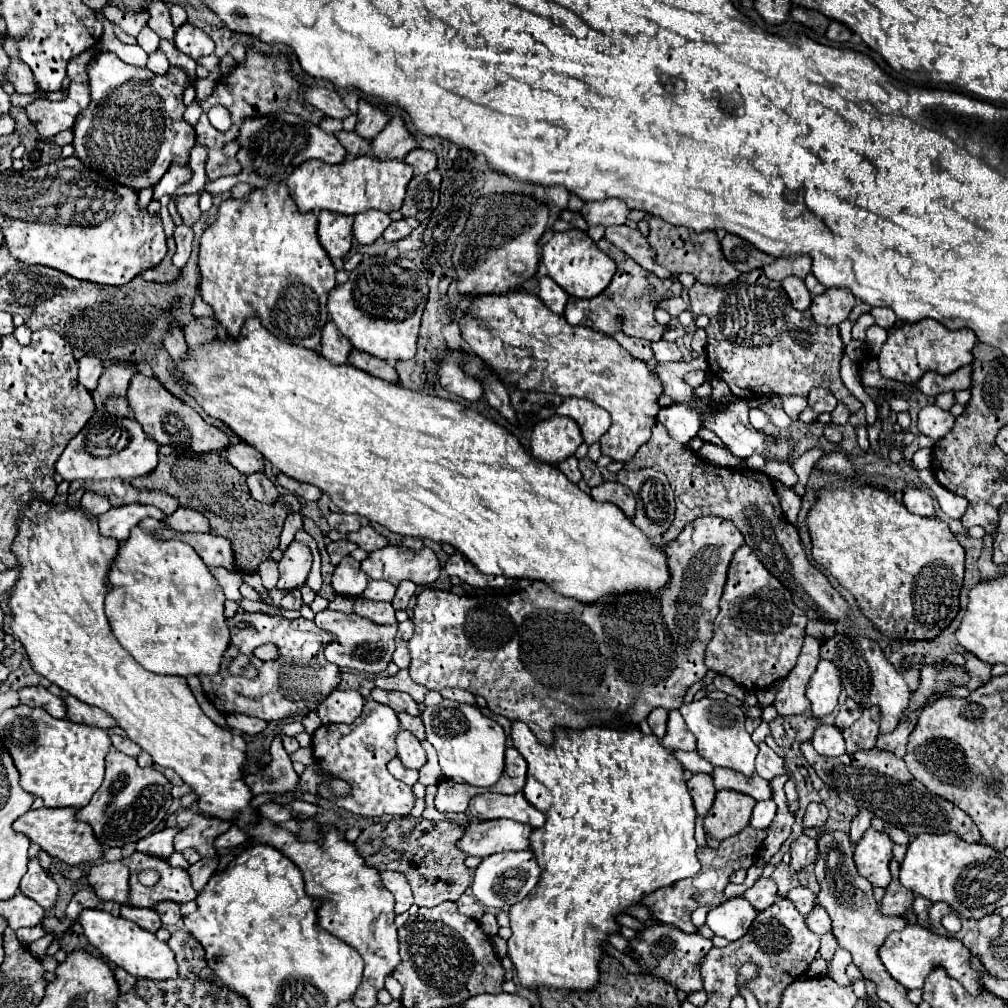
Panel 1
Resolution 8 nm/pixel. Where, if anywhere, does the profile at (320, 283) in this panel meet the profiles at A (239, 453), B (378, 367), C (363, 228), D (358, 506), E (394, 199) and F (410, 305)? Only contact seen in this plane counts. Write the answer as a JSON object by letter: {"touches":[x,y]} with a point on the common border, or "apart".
{"A":"apart","B":"apart","C":"apart","D":{"touches":[271,333]},"E":{"touches":[295,202]},"F":{"touches":[326,303]}}

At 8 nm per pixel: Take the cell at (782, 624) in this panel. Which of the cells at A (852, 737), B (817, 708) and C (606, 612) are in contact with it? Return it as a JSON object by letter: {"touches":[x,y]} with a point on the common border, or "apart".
{"A":"apart","B":"apart","C":{"touches":[718,608]}}

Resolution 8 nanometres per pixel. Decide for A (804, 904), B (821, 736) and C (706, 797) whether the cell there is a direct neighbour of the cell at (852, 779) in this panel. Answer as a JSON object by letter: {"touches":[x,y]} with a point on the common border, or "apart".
{"A":"apart","B":{"touches":[824,755]},"C":"apart"}

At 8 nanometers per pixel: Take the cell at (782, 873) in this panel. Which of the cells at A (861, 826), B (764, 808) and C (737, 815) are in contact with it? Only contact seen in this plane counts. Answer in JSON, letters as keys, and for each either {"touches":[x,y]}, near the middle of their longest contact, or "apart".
{"A":"apart","B":"apart","C":"apart"}

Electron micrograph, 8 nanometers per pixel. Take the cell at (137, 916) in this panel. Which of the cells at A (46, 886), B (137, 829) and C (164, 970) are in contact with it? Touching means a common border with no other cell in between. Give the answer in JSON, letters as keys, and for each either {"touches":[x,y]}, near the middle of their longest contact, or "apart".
{"A":"apart","B":"apart","C":{"touches":[136,923]}}

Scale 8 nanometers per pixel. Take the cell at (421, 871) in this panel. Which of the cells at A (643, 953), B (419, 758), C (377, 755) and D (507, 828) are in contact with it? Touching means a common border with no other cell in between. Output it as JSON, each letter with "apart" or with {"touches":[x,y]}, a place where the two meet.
{"A":"apart","B":"apart","C":{"touches":[396,817]},"D":{"touches":[458,847]}}

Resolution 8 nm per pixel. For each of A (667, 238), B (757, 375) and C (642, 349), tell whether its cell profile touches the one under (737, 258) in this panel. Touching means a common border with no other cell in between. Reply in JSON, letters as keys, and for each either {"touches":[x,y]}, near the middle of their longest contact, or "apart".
{"A":{"touches":[727,260]},"B":{"touches":[751,271]},"C":"apart"}

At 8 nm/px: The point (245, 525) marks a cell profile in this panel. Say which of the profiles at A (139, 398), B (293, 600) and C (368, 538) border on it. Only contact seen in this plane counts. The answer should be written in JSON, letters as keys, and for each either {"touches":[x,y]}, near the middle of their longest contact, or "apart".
{"A":{"touches":[189,448]},"B":"apart","C":"apart"}

